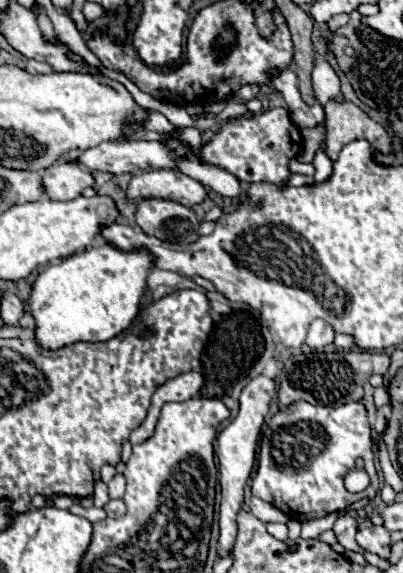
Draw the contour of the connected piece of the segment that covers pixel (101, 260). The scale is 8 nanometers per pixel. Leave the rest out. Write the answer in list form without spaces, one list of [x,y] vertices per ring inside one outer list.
[[[99,244],[81,254],[47,266],[33,282],[29,312],[35,320],[35,338],[43,348],[57,350],[73,342],[105,342],[121,334],[137,316],[147,288],[153,256],[145,248],[121,252],[113,244]]]

